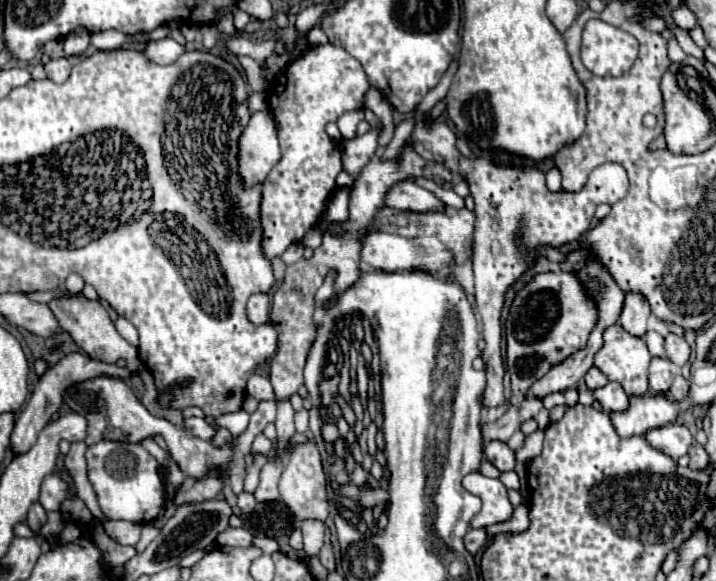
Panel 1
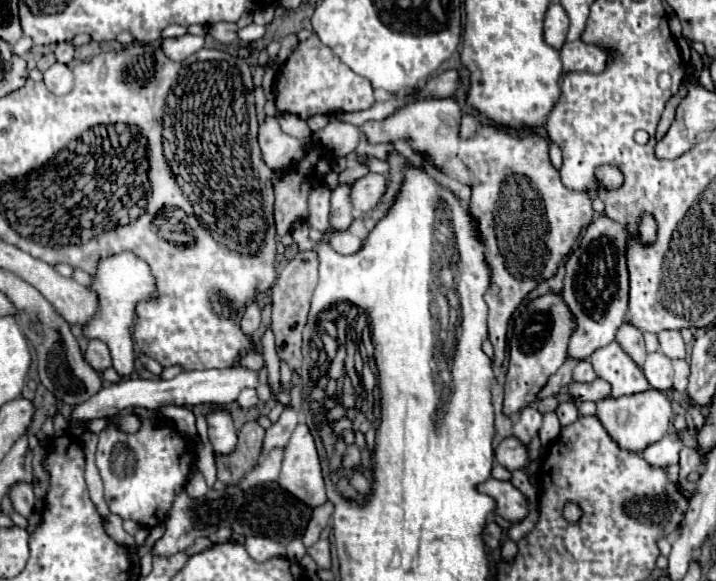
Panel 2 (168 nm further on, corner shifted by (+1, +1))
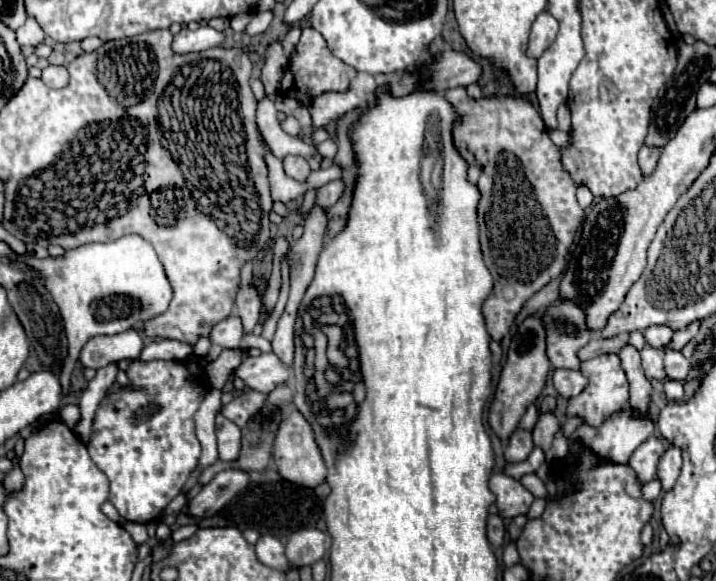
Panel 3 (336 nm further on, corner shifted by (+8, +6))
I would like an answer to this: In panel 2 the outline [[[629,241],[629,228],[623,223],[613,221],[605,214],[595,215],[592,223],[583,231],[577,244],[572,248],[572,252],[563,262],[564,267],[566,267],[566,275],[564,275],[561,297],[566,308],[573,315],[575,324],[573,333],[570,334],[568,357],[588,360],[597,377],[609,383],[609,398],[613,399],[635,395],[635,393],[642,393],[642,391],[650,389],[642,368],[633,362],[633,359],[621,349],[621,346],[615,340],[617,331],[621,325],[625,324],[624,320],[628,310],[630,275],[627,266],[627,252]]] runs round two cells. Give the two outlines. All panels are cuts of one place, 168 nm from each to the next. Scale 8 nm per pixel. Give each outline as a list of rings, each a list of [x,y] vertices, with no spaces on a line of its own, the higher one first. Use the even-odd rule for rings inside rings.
[[[605,214],[595,215],[563,262],[566,275],[561,297],[575,324],[570,334],[568,357],[588,360],[597,349],[612,343],[621,325],[625,324],[630,290],[629,241],[629,228],[623,223],[613,221]]]
[[[616,340],[588,357],[597,377],[610,385],[609,398],[617,399],[650,389],[649,383],[633,359],[621,349]]]

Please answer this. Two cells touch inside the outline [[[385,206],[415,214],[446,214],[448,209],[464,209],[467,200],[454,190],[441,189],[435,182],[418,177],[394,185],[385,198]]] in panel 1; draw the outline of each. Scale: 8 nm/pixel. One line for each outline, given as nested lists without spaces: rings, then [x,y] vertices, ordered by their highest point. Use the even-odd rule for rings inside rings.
[[[418,177],[415,180],[415,183],[422,188],[426,188],[426,190],[430,190],[430,192],[433,192],[434,194],[437,194],[438,198],[441,198],[450,210],[458,211],[467,206],[467,200],[461,198],[454,190],[441,189],[439,185],[435,185],[435,182],[427,181],[426,178],[421,177]]]
[[[415,180],[394,185],[385,206],[415,214],[446,214],[449,209],[437,194],[418,186]]]

